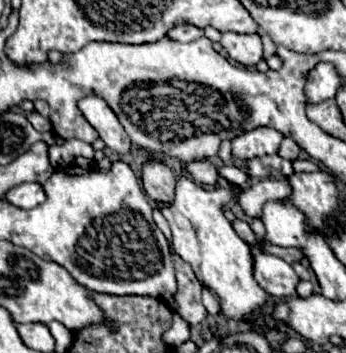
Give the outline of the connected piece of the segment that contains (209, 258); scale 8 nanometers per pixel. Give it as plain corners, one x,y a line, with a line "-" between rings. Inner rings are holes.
179,178
173,204
161,208
161,212
171,226
175,252
191,265
203,287
217,296
221,312
233,320
255,322
263,318
261,308
269,300
269,294
253,278
251,246
235,234
231,222
223,216
223,204
231,198
231,188
215,188
209,192
191,178

